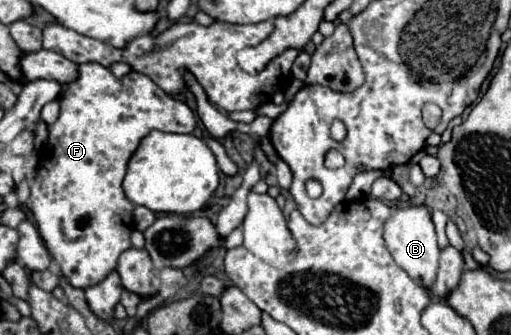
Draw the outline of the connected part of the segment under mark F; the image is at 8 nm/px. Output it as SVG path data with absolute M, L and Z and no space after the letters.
M94 63L78 67L80 77L68 85L60 97L60 117L50 125L50 137L46 151L40 159L36 177L28 179L30 199L28 209L32 211L38 231L52 255L60 263L62 275L70 285L86 289L104 281L104 277L118 267L118 257L122 251L130 249L132 235L132 211L134 205L126 199L122 191L122 177L126 175L126 165L140 145L142 137L152 129L166 133L192 133L196 129L196 117L190 107L170 95L166 95L150 77L130 71L128 75L116 79L110 69Z

